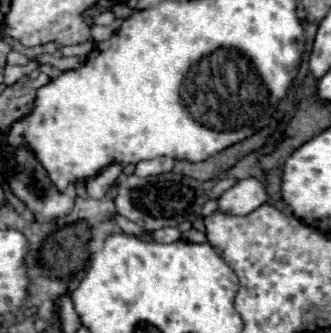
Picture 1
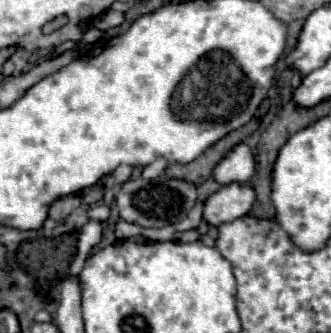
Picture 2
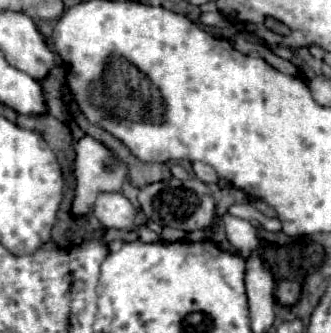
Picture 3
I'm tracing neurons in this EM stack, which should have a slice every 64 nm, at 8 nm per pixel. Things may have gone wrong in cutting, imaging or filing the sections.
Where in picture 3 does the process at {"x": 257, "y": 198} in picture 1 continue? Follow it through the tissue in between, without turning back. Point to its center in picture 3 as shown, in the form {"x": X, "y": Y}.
{"x": 112, "y": 210}

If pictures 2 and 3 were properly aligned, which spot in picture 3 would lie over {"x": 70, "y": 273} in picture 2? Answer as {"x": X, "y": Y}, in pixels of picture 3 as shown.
{"x": 260, "y": 273}

